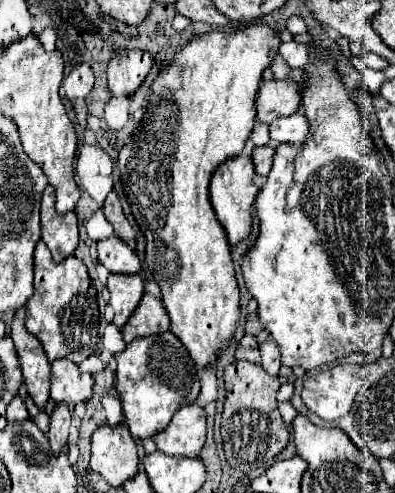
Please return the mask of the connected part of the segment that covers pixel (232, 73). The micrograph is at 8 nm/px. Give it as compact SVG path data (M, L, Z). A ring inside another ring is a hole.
M244 24L242 28L236 28L232 32L208 32L202 36L194 36L186 46L182 46L180 52L176 52L172 64L168 68L164 68L152 82L150 88L150 102L144 110L142 122L138 124L138 128L132 132L132 138L128 144L124 144L118 150L118 170L120 170L120 180L124 186L124 194L128 198L132 216L136 220L136 224L140 226L140 230L144 232L146 238L146 264L152 270L152 274L156 276L154 280L160 286L162 292L162 304L170 316L170 332L184 344L184 348L188 350L188 354L192 356L196 368L204 368L212 362L212 358L220 356L220 352L230 344L230 338L234 336L236 324L240 320L240 292L238 292L238 282L234 278L234 268L232 268L232 258L230 258L230 244L226 238L226 232L222 228L222 224L218 222L212 204L210 204L210 196L208 196L208 184L210 184L210 176L212 172L228 158L238 156L254 128L256 122L256 108L254 108L254 100L256 100L256 90L258 84L262 80L262 72L272 64L272 56L278 52L280 46L280 36L278 32L268 26L268 24Z

